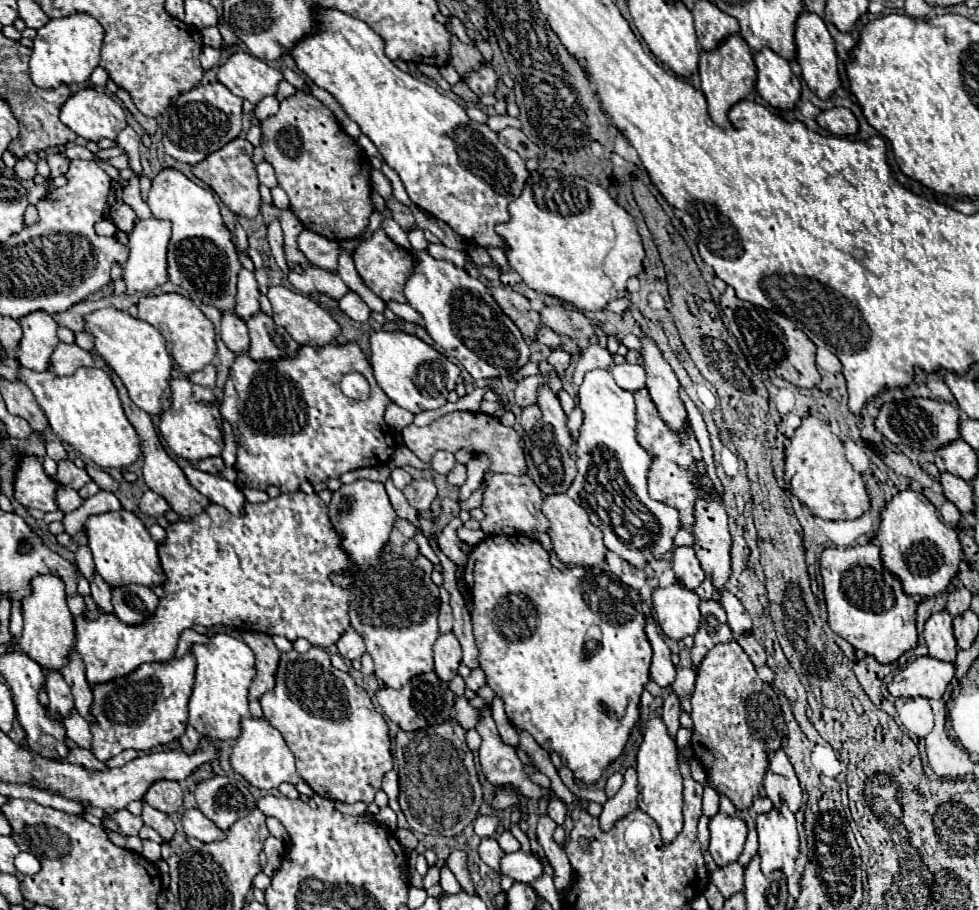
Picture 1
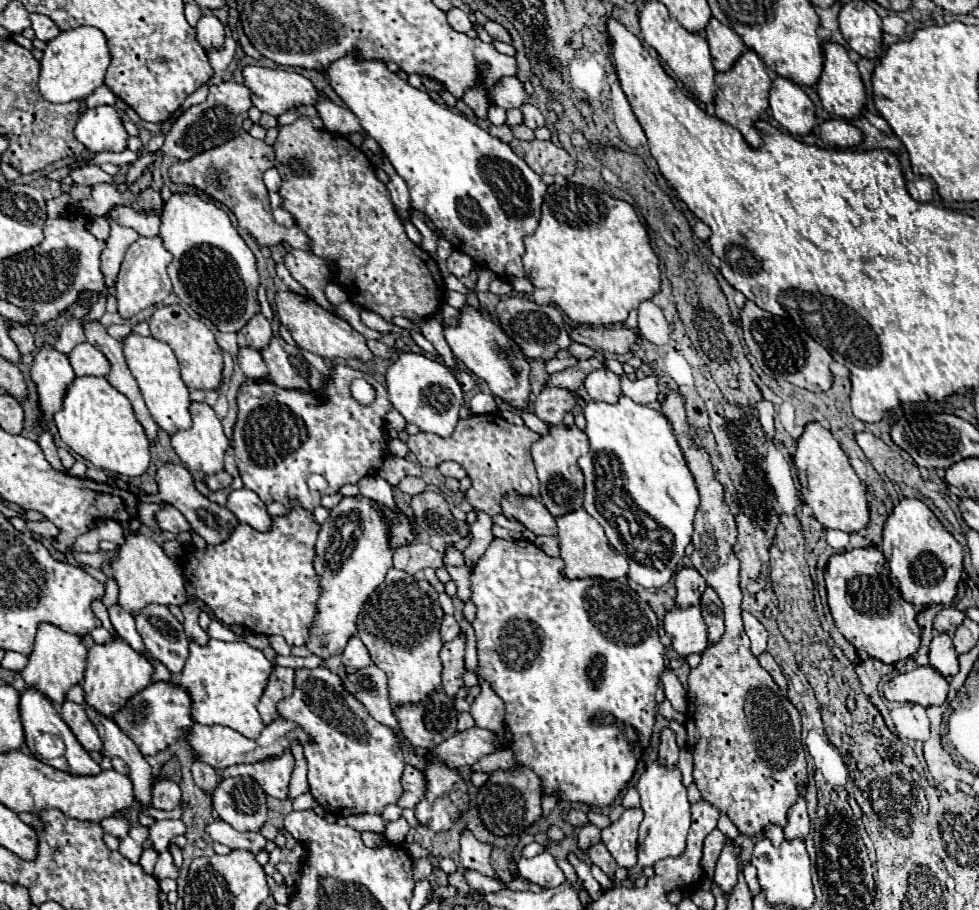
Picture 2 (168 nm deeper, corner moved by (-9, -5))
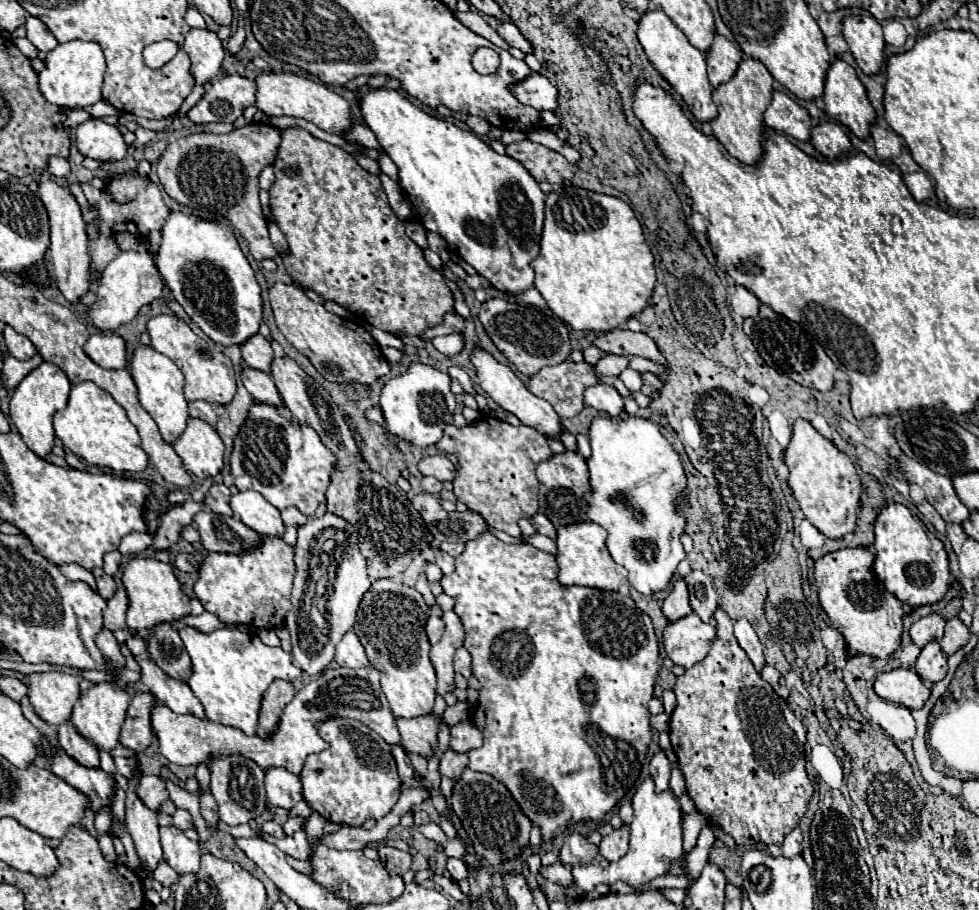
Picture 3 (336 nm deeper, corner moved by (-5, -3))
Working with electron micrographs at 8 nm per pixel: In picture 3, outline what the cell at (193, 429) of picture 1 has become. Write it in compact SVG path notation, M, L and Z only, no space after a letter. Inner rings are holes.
M188 419L188 427L172 445L184 467L200 479L214 477L224 465L224 443L216 429L202 419Z

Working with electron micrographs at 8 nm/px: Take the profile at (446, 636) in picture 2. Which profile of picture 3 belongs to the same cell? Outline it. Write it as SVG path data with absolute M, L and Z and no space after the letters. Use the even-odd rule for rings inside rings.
M430 615L428 623L426 623L426 633L428 633L428 639L430 639L432 645L438 643L440 637L442 637L442 633L444 633L444 621L440 617Z

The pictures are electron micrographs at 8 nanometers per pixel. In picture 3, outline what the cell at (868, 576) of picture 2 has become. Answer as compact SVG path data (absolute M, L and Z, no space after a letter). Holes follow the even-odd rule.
M868 547L840 549L840 551L834 551L834 553L828 553L828 555L824 555L816 561L814 583L818 587L818 599L820 599L822 609L830 617L832 625L844 635L848 647L862 653L862 655L884 659L900 647L904 611L902 611L902 603L892 593L888 593L884 589L884 585L876 579L874 571L872 571L872 563L874 563L874 553Z

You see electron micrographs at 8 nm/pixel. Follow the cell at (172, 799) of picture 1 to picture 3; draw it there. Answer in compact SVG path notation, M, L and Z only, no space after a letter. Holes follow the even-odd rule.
M142 775L140 777L140 781L138 781L138 797L152 811L156 811L164 801L170 799L164 779L156 777L156 775Z

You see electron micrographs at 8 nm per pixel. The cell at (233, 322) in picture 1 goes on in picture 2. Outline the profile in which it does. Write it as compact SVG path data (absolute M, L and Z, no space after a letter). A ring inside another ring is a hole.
M240 347L236 361L238 361L240 369L244 371L244 375L246 375L250 381L254 381L254 383L270 381L268 367L266 367L266 363L262 361L262 355L260 355L260 353L256 353L256 349Z

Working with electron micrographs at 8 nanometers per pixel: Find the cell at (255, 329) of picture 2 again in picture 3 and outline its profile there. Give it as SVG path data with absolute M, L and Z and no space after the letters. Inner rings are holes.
M254 333L248 341L244 341L240 345L240 349L242 349L242 359L246 361L248 367L254 367L254 369L270 373L272 347L260 333Z

